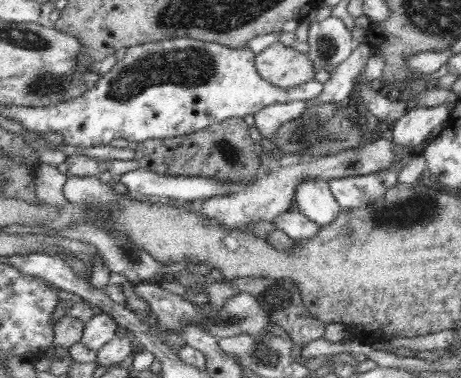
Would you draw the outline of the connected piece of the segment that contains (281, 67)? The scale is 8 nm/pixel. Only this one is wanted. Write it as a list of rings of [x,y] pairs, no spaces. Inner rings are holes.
[[[277,41],[255,55],[259,75],[280,87],[295,87],[313,80],[315,69],[307,53]]]

